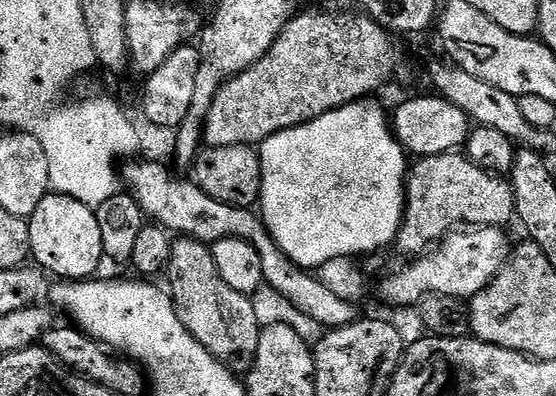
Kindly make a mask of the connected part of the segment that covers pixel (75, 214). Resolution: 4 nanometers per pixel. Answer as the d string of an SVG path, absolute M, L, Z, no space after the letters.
M49 194L38 202L34 214L27 217L27 221L30 226L31 259L45 272L68 282L86 280L99 273L96 271L105 254L102 250L102 230L98 230L98 218L93 209L69 196Z

